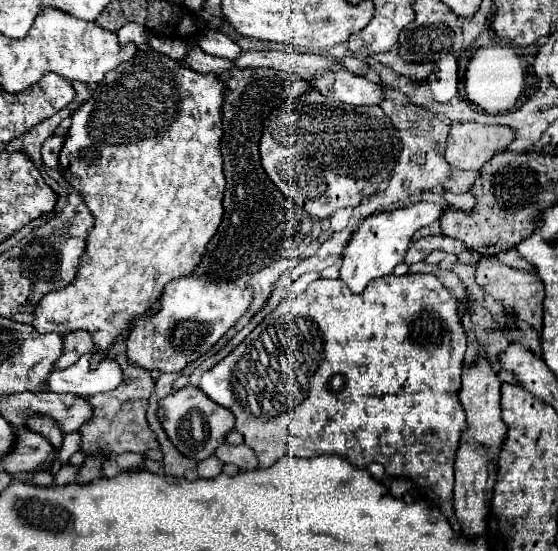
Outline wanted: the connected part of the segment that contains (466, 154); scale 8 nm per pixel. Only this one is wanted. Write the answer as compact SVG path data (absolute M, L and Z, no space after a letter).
M452 122L446 138L446 162L456 170L480 170L494 154L504 152L514 134L506 126Z

